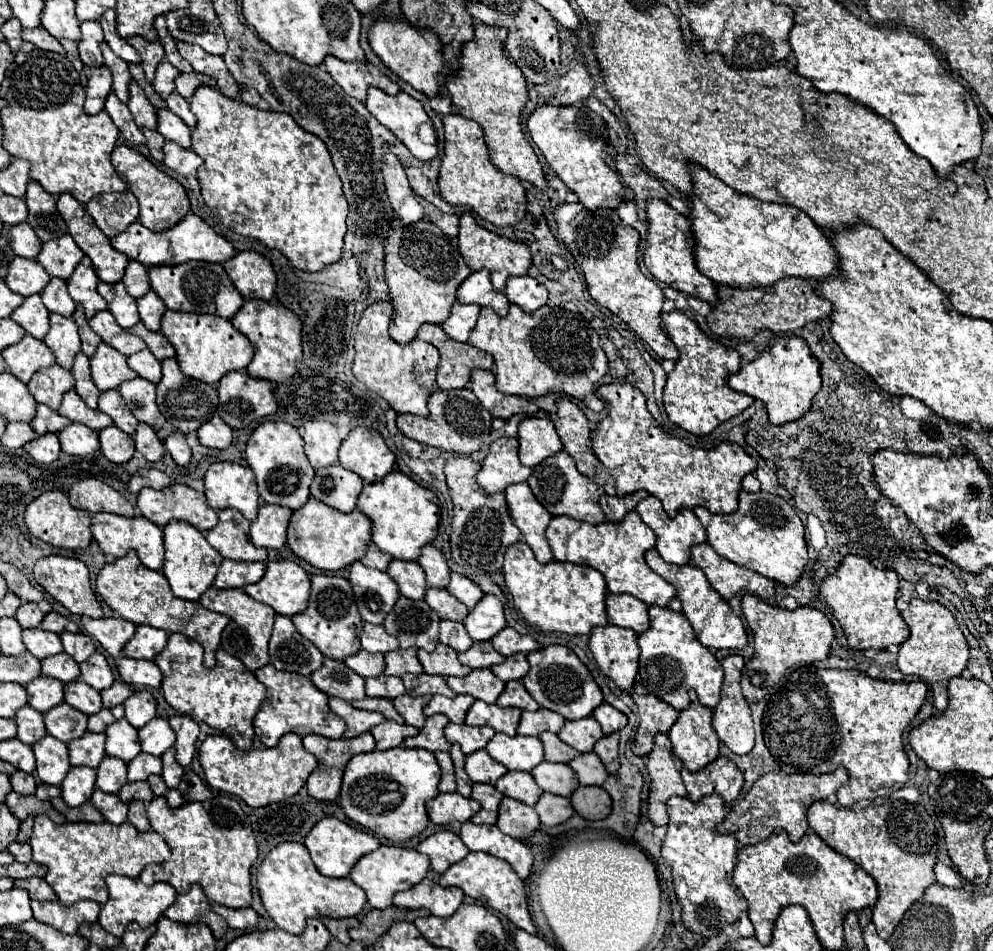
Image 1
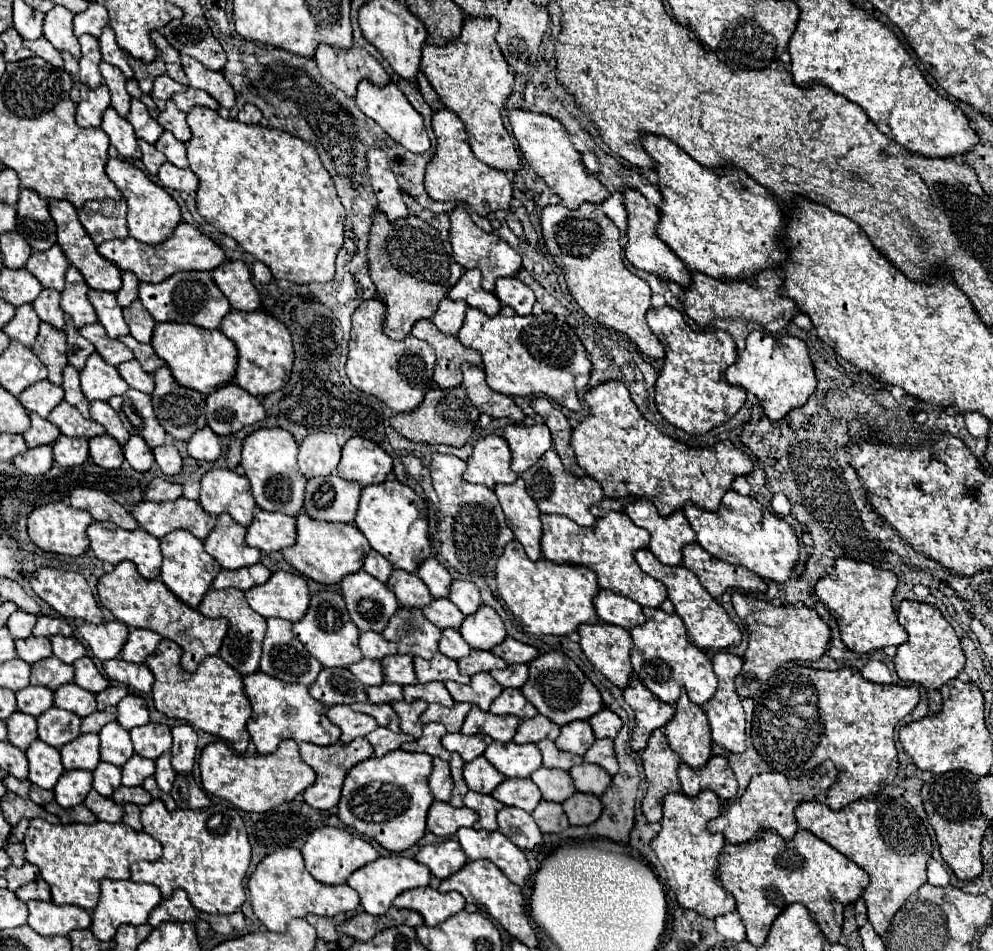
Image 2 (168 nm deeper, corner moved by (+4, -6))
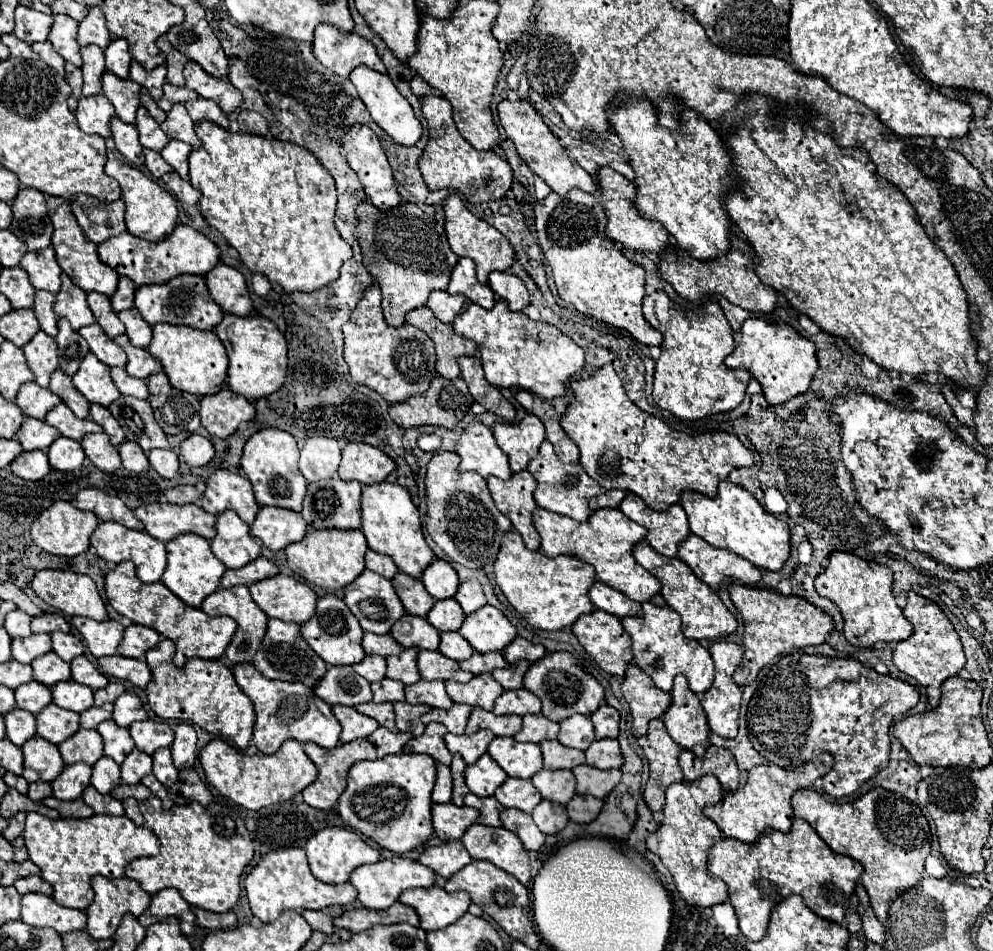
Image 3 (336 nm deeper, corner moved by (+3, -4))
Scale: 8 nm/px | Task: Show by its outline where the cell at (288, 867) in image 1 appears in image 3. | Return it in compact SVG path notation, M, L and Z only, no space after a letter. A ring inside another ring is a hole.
M283 848L277 852L269 852L259 864L245 876L245 892L249 898L251 912L261 922L275 922L283 910L321 910L325 906L345 906L355 902L357 890L351 882L345 884L325 884L317 880L307 864L307 856L303 848Z

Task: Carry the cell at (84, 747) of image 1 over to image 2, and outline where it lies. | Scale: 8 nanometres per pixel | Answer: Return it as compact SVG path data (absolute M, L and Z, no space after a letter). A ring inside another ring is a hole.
M80 734L76 740L60 748L62 764L66 770L94 770L100 762L100 740L98 734Z

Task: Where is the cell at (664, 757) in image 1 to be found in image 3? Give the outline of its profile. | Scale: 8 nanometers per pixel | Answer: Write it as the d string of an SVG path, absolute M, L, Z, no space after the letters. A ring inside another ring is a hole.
M661 718L649 722L649 732L645 740L645 756L649 760L649 780L645 784L645 802L651 812L663 810L665 804L665 790L673 782L683 780L683 772L679 768L679 744L667 734L667 728Z

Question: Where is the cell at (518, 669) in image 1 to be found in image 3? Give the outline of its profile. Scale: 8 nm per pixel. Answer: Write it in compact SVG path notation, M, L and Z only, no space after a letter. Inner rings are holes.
M513 662L511 666L503 670L495 670L491 676L505 688L505 690L517 690L523 686L523 676L529 668L529 662Z

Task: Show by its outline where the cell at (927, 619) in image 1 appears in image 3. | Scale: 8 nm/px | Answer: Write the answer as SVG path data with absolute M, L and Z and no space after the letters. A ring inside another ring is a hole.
M915 592L907 594L907 606L903 608L905 618L913 624L915 632L911 638L897 642L897 648L893 652L893 664L907 676L915 678L925 690L927 690L927 698L929 704L935 708L939 704L939 696L941 696L941 684L955 676L963 666L965 666L965 654L959 642L959 636L953 628L953 624L949 622L949 618L943 614L943 610L927 600L925 596L919 596Z

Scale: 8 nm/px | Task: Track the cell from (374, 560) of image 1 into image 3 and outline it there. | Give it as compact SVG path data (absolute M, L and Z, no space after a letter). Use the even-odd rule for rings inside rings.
M367 550L367 558L365 558L365 564L369 570L385 576L385 578L393 578L399 570L395 566L395 562L389 558L389 556L383 556L383 554L377 554L373 550Z

